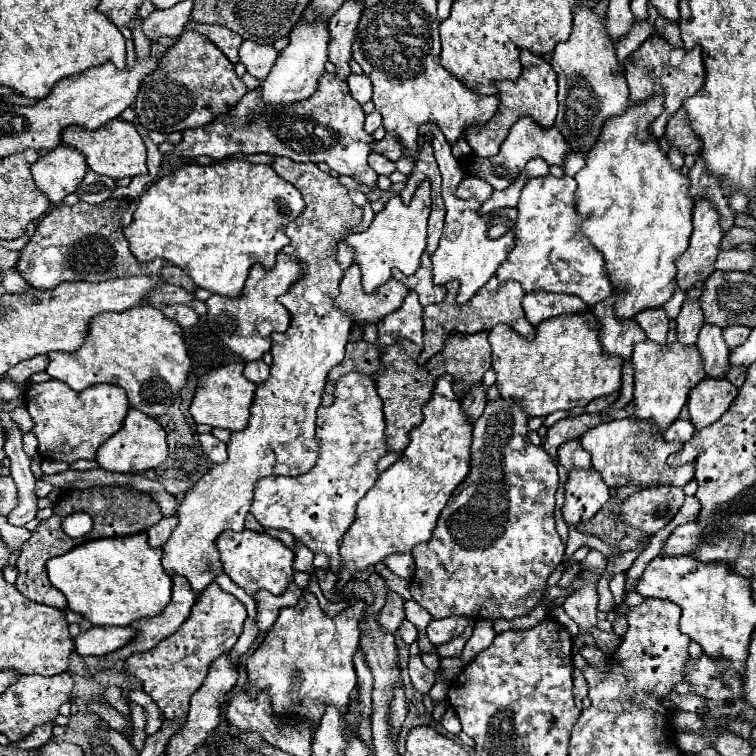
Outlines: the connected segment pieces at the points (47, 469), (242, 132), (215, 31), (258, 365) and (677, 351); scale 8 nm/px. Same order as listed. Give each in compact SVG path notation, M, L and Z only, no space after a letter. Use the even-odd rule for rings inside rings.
M44 460L42 462L42 472L44 474L60 474L60 472L66 472L68 470L68 464L64 462L54 462L54 460Z
M322 74L318 80L318 90L300 104L292 104L292 108L266 108L256 112L256 120L248 122L250 110L260 100L260 92L252 90L248 92L234 110L220 116L212 124L206 124L202 128L186 130L182 134L182 142L174 146L172 152L164 156L164 160L170 158L212 158L212 160L224 160L230 156L242 154L270 154L270 156L286 156L296 162L326 162L332 170L338 174L346 174L354 178L358 184L364 184L368 188L378 186L378 176L368 166L366 158L370 154L370 142L372 136L366 134L362 128L364 124L364 110L362 104L356 102L348 90L348 84L338 80L336 74Z
M190 22L186 28L194 28L200 34L208 36L226 54L226 58L232 64L238 62L238 50L240 50L240 44L244 42L244 38L240 34L236 34L224 26L210 26L210 24L196 24L196 22Z
M262 360L248 362L246 368L244 368L244 376L248 380L252 380L254 384L262 384L270 376L270 366L266 366Z
M640 342L632 354L634 366L634 400L632 400L632 420L652 420L654 436L662 432L678 418L682 406L688 400L688 392L706 378L702 358L696 346L682 346L678 342L670 346L660 346L656 342Z

